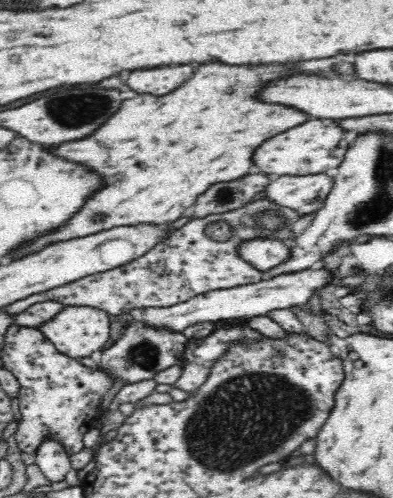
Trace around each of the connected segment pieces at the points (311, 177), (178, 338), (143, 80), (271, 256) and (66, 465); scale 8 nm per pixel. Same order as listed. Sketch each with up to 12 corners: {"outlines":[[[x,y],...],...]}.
{"outlines":[[[326,174],[280,176],[268,200],[300,216],[316,214],[330,192]],[[142,322],[102,350],[98,368],[126,384],[184,362],[188,338]],[[192,66],[134,70],[126,80],[140,94],[164,96],[192,76]],[[252,240],[240,248],[262,272],[292,256],[282,240]],[[44,442],[36,464],[54,482],[66,482],[70,456],[56,442]]]}

